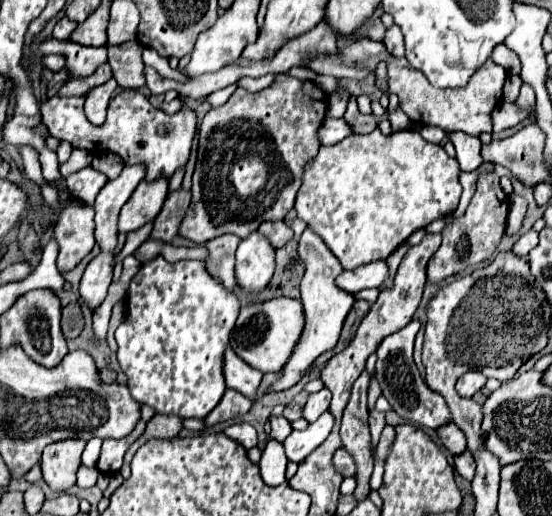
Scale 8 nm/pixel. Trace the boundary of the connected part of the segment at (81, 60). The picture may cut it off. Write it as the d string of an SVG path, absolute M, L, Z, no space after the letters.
M47 39L41 43L41 51L45 55L55 53L65 57L65 69L67 69L67 79L77 79L77 77L87 77L91 75L101 63L107 61L107 47L83 47L71 41L57 41L57 39Z

